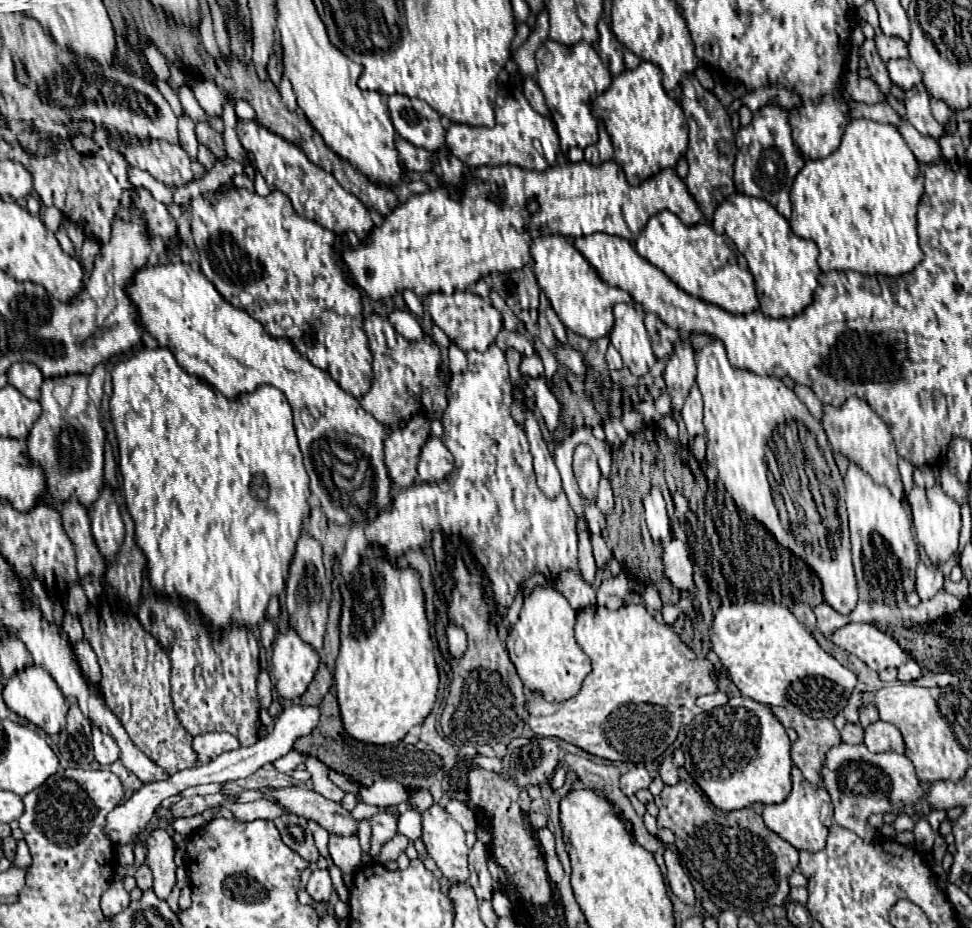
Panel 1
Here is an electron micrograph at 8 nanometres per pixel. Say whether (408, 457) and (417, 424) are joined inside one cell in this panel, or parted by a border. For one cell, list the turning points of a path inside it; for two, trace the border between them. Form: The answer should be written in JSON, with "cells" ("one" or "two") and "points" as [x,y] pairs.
{"cells":"one","points":[[414,450]]}

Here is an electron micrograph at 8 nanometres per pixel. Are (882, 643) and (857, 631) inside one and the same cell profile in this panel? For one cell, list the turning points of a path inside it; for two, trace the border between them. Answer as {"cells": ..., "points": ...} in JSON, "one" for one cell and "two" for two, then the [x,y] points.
{"cells":"one","points":[[869,645]]}

